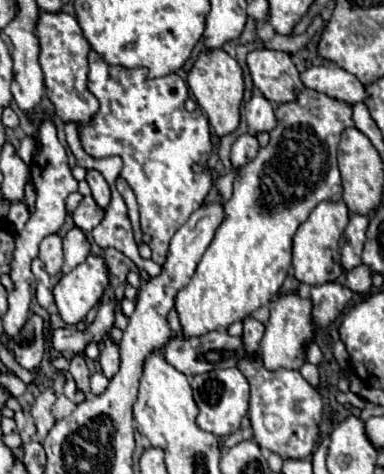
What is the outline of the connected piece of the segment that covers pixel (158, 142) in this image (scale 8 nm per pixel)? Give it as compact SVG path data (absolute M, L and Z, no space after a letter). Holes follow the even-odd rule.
M96 52L88 54L88 64L90 64L88 90L98 98L100 108L96 116L92 116L92 120L78 130L82 148L96 160L102 160L108 156L122 158L124 168L120 170L120 176L128 182L128 186L132 188L138 200L140 224L142 224L142 232L150 236L152 260L164 266L172 236L190 218L190 214L204 204L204 198L214 186L214 176L210 168L206 168L206 162L212 154L208 118L204 112L188 112L184 108L188 100L188 86L180 74L168 74L162 78L154 78L150 82L144 68L120 68L120 66L104 64L104 60L100 60ZM194 166L204 166L204 170L194 172Z

